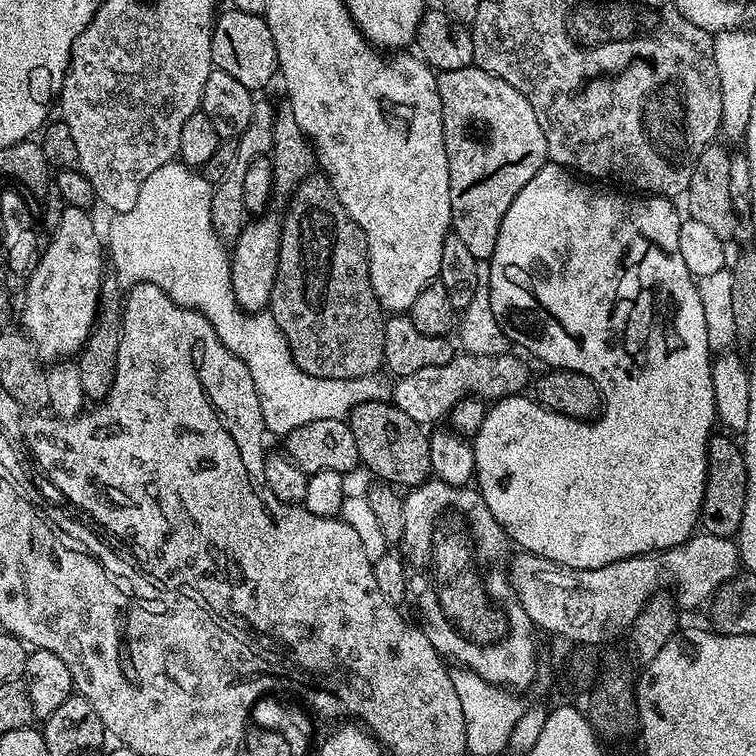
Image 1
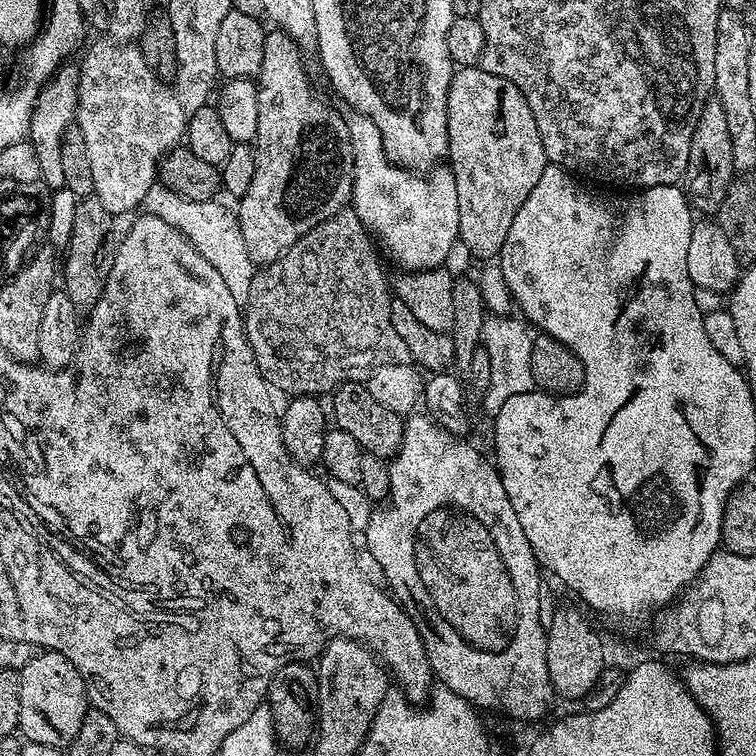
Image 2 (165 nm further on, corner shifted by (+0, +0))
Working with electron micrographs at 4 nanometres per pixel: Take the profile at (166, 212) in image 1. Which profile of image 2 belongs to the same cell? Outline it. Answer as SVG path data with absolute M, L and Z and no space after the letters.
M154 186L148 191L143 207L151 215L173 224L196 247L198 254L202 254L202 258L206 258L206 262L210 262L210 266L214 266L214 270L222 274L230 294L234 294L236 300L243 302L250 294L254 265L246 250L246 242L242 238L237 213L216 203L215 199L188 200L172 188Z

